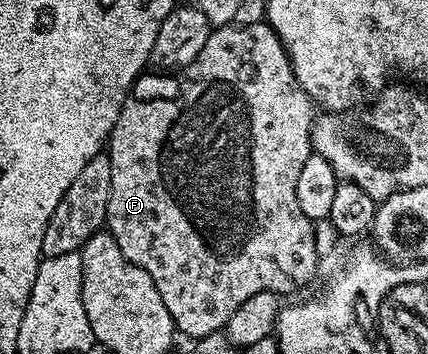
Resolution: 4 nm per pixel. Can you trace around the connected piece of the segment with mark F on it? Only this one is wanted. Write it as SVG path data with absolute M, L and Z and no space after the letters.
M263 22L260 24L227 24L211 31L208 42L204 42L204 50L196 54L192 62L173 74L159 74L147 71L134 81L126 96L124 106L116 118L116 126L110 132L108 155L112 166L112 186L108 198L105 227L116 238L116 246L120 246L120 254L128 258L140 270L148 270L152 282L156 282L156 290L160 290L160 298L164 298L164 306L168 306L168 314L172 314L174 327L189 338L211 336L213 332L222 332L226 324L252 298L252 294L261 292L294 292L302 288L318 272L320 258L316 254L315 221L309 220L300 210L300 201L296 198L296 182L300 179L300 169L312 154L310 132L314 128L316 105L308 93L300 86L296 74L290 65L290 56L286 47L280 42L276 30Z

